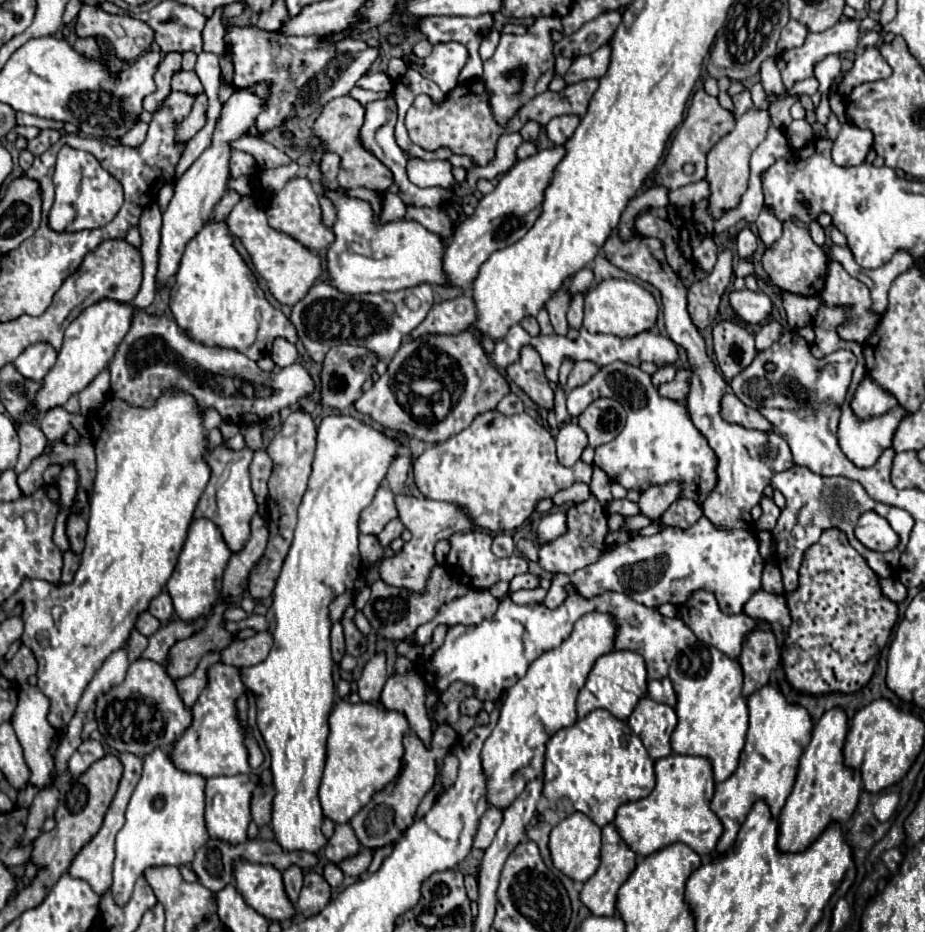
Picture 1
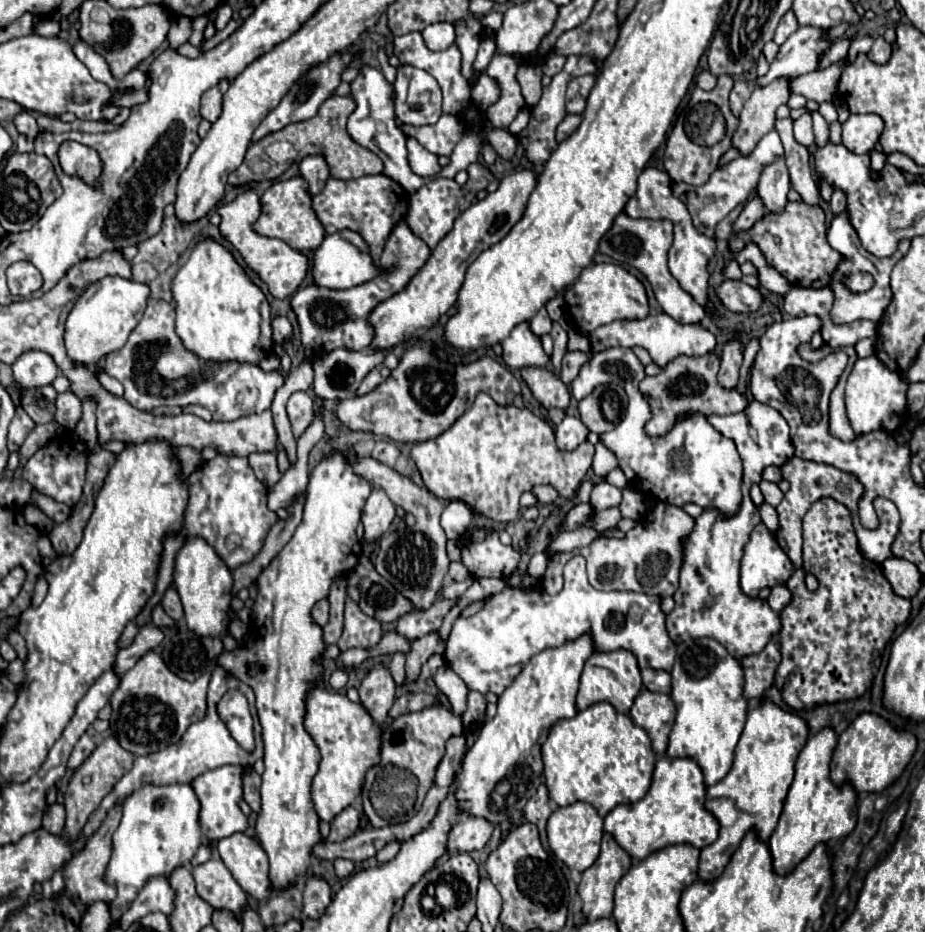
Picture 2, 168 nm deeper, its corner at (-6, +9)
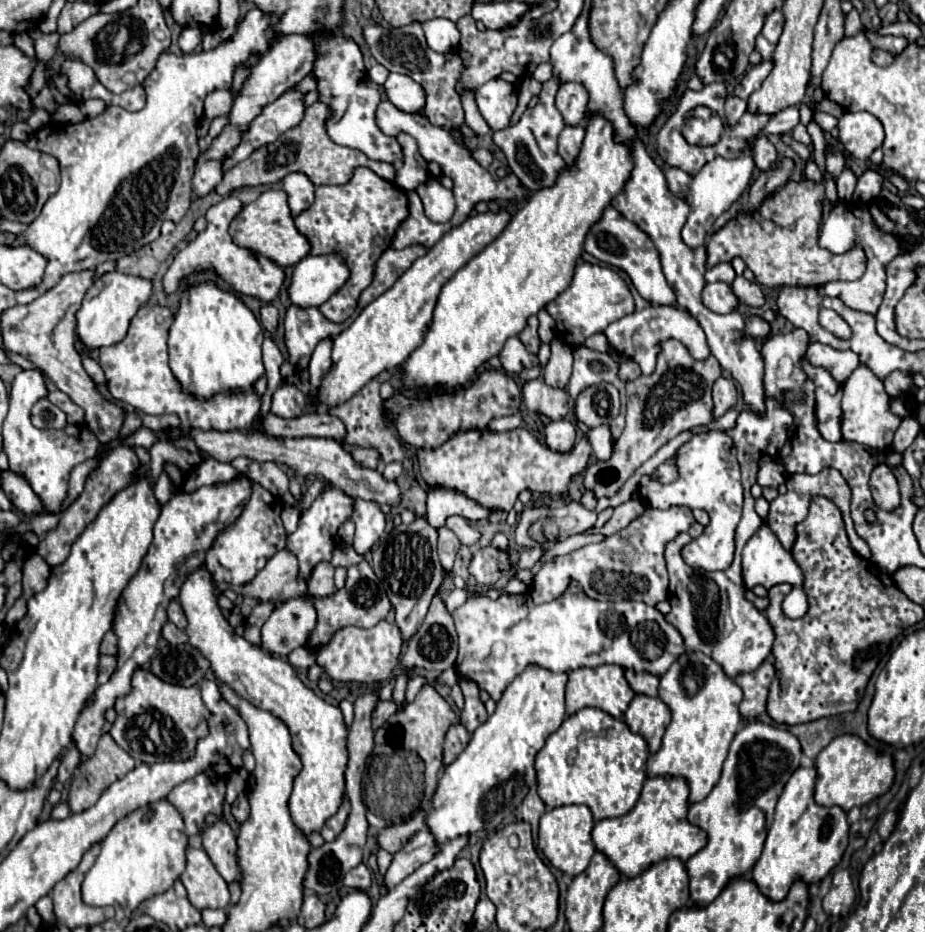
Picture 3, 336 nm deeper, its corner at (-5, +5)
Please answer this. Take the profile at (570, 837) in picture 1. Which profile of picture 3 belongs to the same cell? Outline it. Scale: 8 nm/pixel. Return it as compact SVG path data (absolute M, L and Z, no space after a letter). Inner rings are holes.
M559 806L559 808L553 808L551 812L543 814L537 844L539 844L541 852L545 854L545 858L555 868L563 870L569 876L577 876L589 866L589 862L595 854L595 844L591 838L593 826L595 826L595 820L587 806Z

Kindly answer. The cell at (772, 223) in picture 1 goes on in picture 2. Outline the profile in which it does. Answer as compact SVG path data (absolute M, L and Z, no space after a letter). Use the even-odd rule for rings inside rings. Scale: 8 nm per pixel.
M778 158L778 162L772 162L762 170L762 178L758 182L758 196L764 200L766 210L780 212L788 202L788 190L790 190L790 176L784 158Z

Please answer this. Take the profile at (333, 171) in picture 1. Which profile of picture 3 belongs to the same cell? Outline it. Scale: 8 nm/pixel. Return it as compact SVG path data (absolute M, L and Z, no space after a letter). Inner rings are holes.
M303 172L287 174L283 178L283 190L289 196L289 208L293 210L293 216L307 210L315 200L315 184Z

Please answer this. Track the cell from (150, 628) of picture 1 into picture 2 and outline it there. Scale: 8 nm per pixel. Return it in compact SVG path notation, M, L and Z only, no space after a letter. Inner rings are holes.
M156 606L152 610L152 624L158 628L172 628L176 622L162 610L162 606Z

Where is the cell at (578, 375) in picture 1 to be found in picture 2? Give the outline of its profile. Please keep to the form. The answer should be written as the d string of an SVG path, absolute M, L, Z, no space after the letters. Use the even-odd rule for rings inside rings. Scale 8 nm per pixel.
M566 352L564 358L562 358L562 370L560 370L558 378L564 384L570 384L578 376L578 370L580 370L580 366L586 360L590 360L590 354L584 354L584 352Z

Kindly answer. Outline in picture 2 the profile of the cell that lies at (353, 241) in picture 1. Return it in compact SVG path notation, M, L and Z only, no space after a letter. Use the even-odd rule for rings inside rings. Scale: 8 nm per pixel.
M342 230L342 232L326 236L324 242L314 252L314 260L312 260L314 284L330 288L330 290L346 290L346 288L360 286L372 280L380 272L380 268L374 266L368 252L360 252L356 246L366 246L366 242L356 232Z

